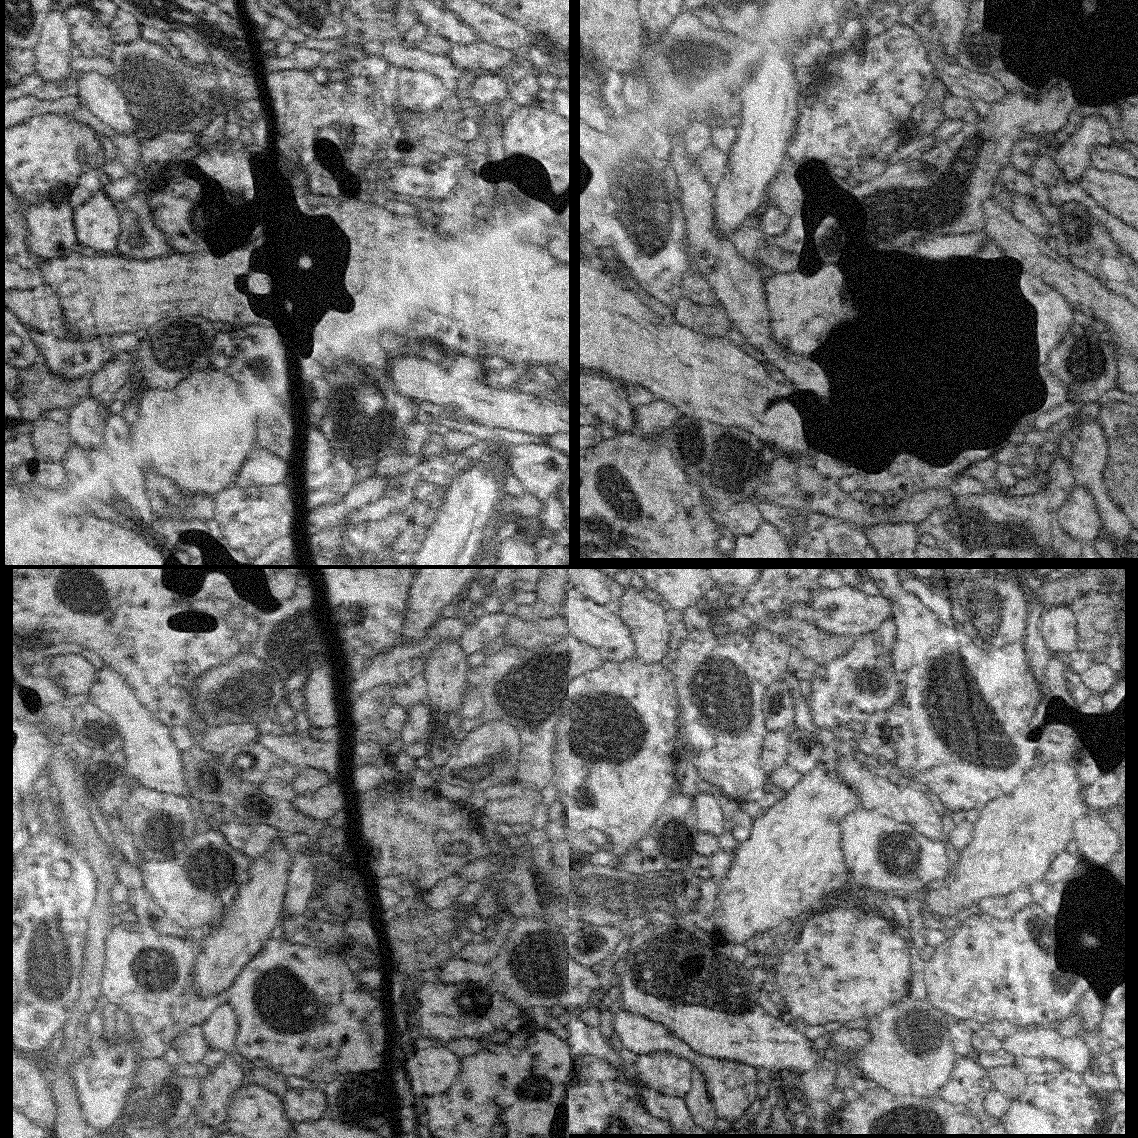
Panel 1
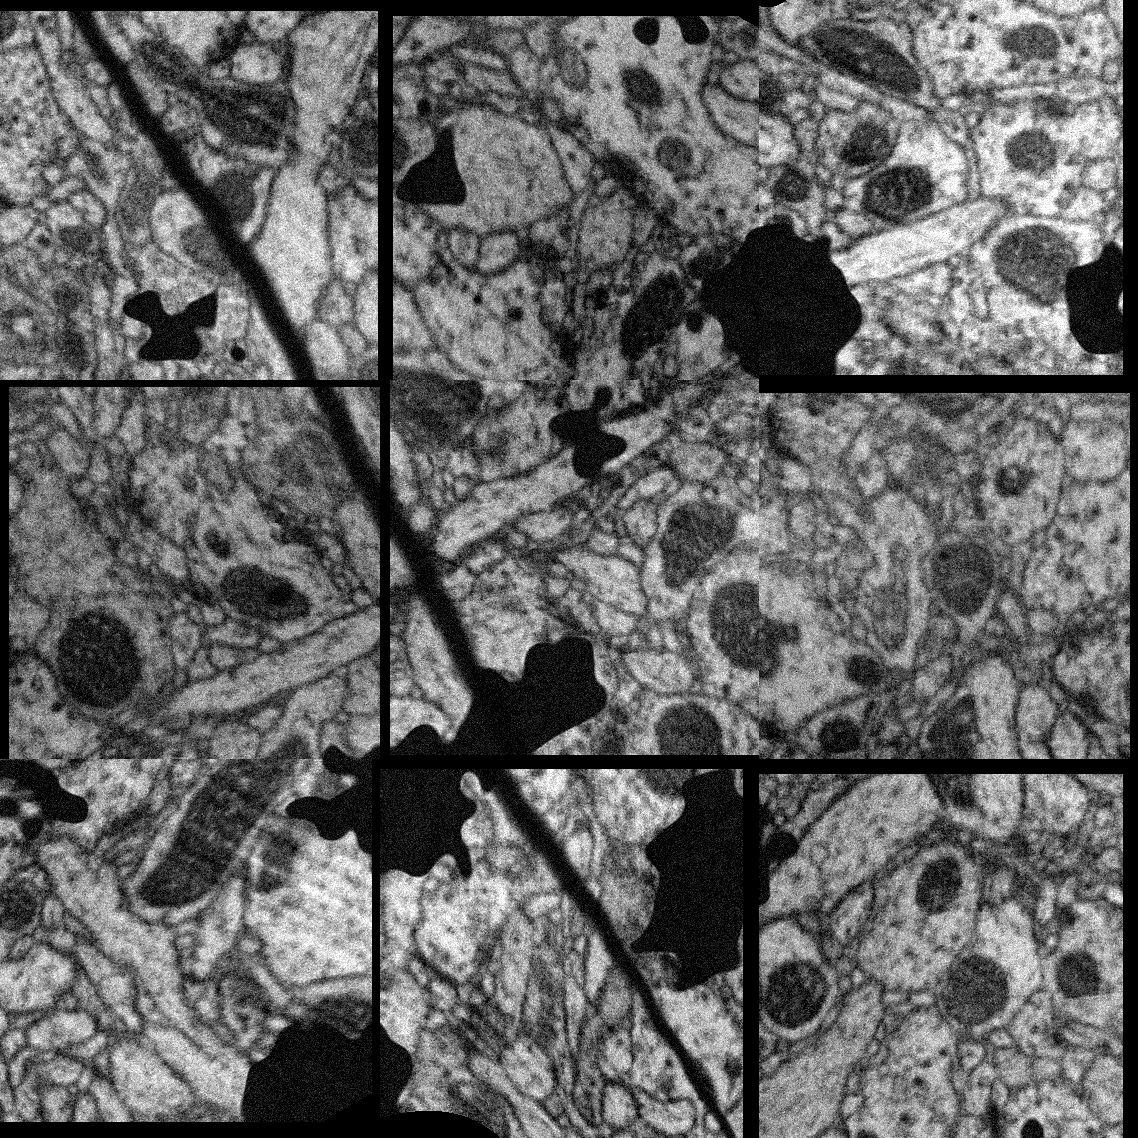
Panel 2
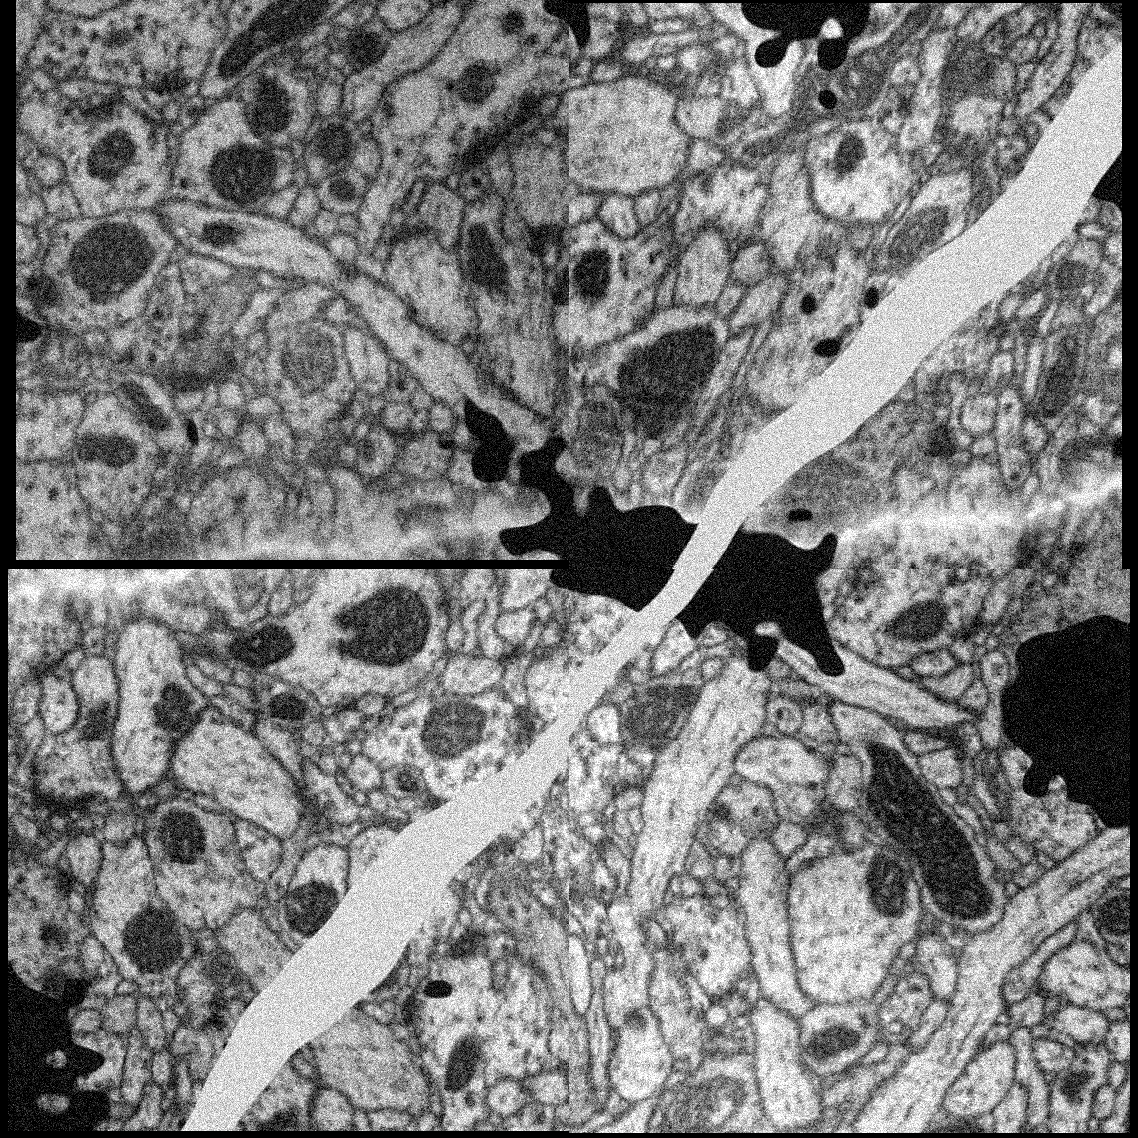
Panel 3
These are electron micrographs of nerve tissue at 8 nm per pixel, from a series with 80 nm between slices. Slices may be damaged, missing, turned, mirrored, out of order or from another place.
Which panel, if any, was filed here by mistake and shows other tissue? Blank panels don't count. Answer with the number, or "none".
none

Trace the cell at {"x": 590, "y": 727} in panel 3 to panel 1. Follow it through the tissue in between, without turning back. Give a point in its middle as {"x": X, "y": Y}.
{"x": 742, "y": 519}

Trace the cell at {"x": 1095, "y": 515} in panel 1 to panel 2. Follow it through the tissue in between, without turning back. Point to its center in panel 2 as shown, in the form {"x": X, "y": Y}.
{"x": 529, "y": 1069}

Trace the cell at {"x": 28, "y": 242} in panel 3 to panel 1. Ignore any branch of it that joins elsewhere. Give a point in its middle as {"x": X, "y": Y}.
{"x": 255, "y": 1113}

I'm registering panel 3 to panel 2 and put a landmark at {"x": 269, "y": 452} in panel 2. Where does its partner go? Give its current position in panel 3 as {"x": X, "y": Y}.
{"x": 876, "y": 491}

